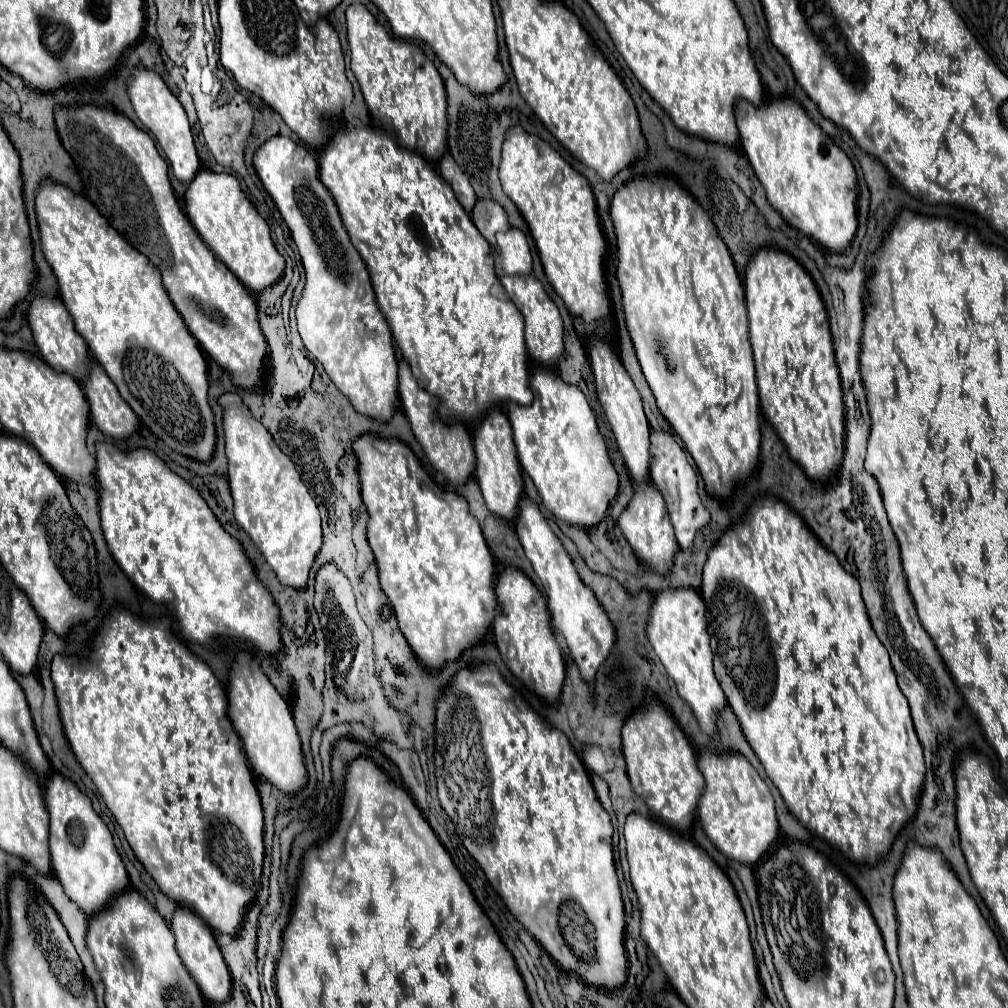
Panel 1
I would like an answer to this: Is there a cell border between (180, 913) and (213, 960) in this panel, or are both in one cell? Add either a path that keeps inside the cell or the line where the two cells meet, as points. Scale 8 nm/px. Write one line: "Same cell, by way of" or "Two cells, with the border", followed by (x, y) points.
Same cell, by way of (204, 938), (208, 956)

